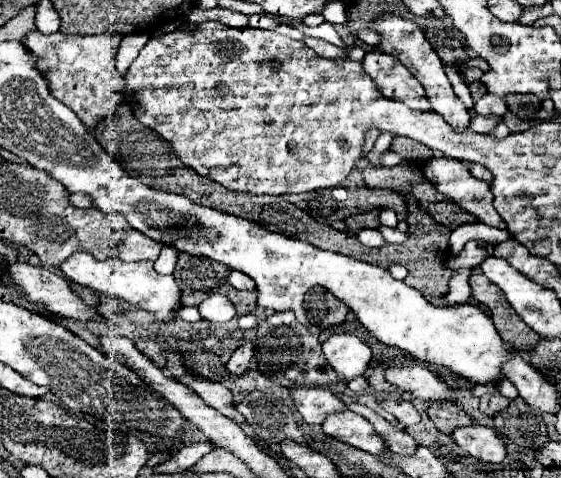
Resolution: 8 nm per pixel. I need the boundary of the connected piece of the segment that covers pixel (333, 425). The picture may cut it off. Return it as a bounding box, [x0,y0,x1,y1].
[323,412,389,456]

